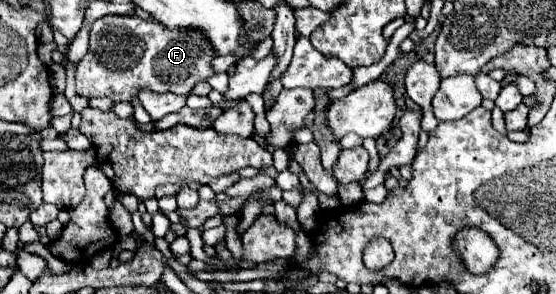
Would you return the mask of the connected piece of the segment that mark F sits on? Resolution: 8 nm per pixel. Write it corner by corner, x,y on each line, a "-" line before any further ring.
102,16
94,22
90,32
90,50
82,64
76,68
76,94
84,98
110,98
114,102
132,102
138,96
140,88
150,88
154,92
174,92
190,96
198,82
214,76
212,60
216,58
210,42
202,38
202,34
194,34
194,30
182,28
166,28
162,22
150,18
142,20
138,16

